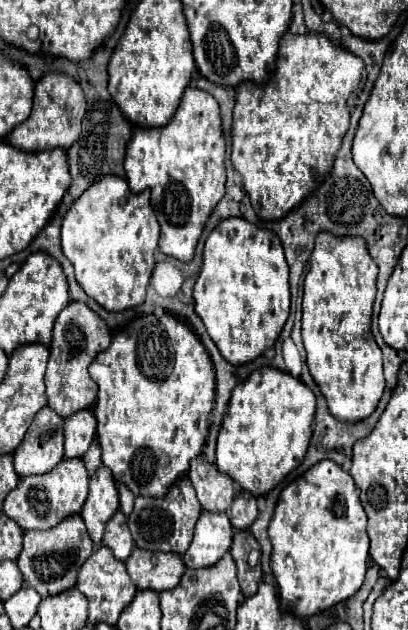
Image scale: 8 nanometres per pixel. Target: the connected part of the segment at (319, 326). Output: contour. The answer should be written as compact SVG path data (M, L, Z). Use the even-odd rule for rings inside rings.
M321 232L315 240L315 248L309 260L309 270L303 284L303 344L307 352L307 366L321 388L321 394L327 400L329 412L333 418L355 424L365 420L377 408L385 380L381 366L381 350L371 336L371 308L375 300L375 278L377 264L367 252L363 238L337 238L327 232Z

